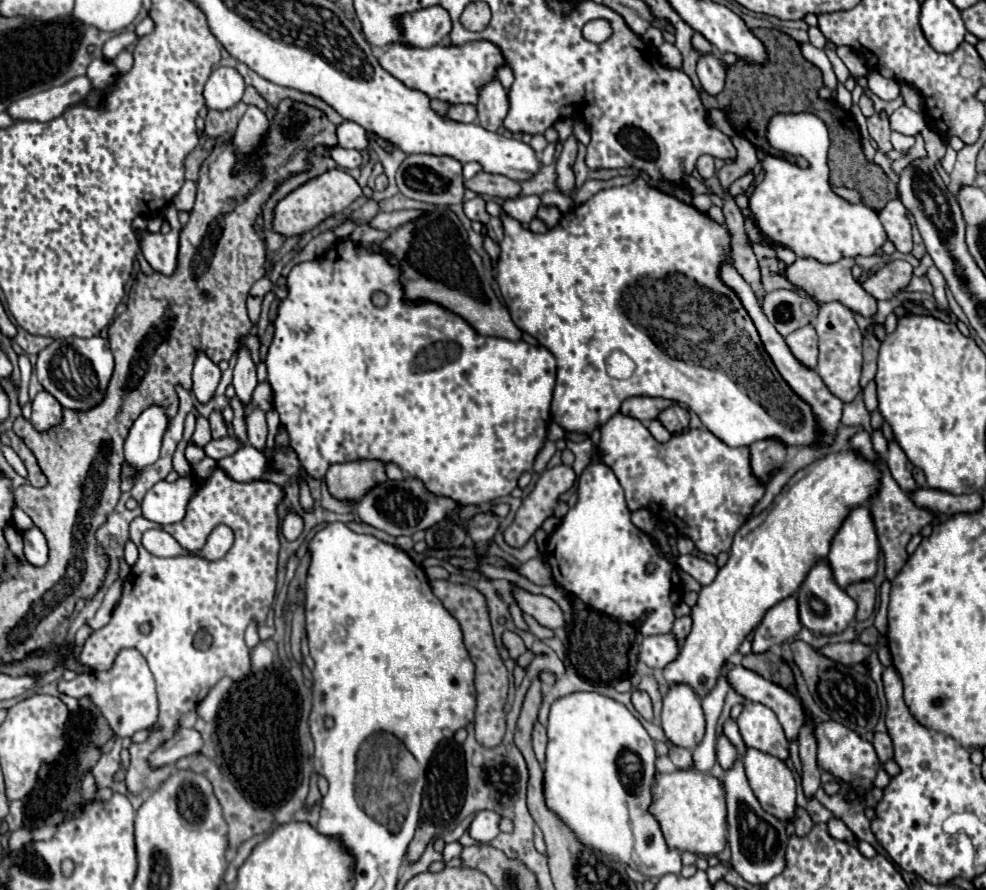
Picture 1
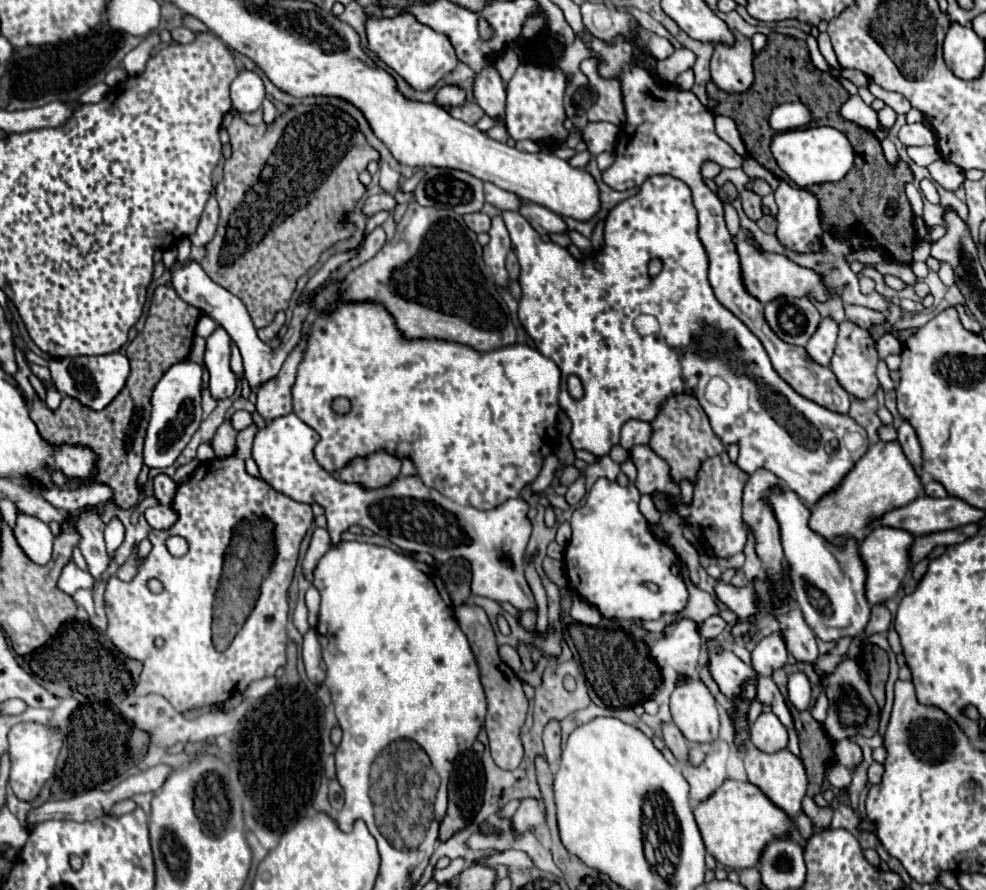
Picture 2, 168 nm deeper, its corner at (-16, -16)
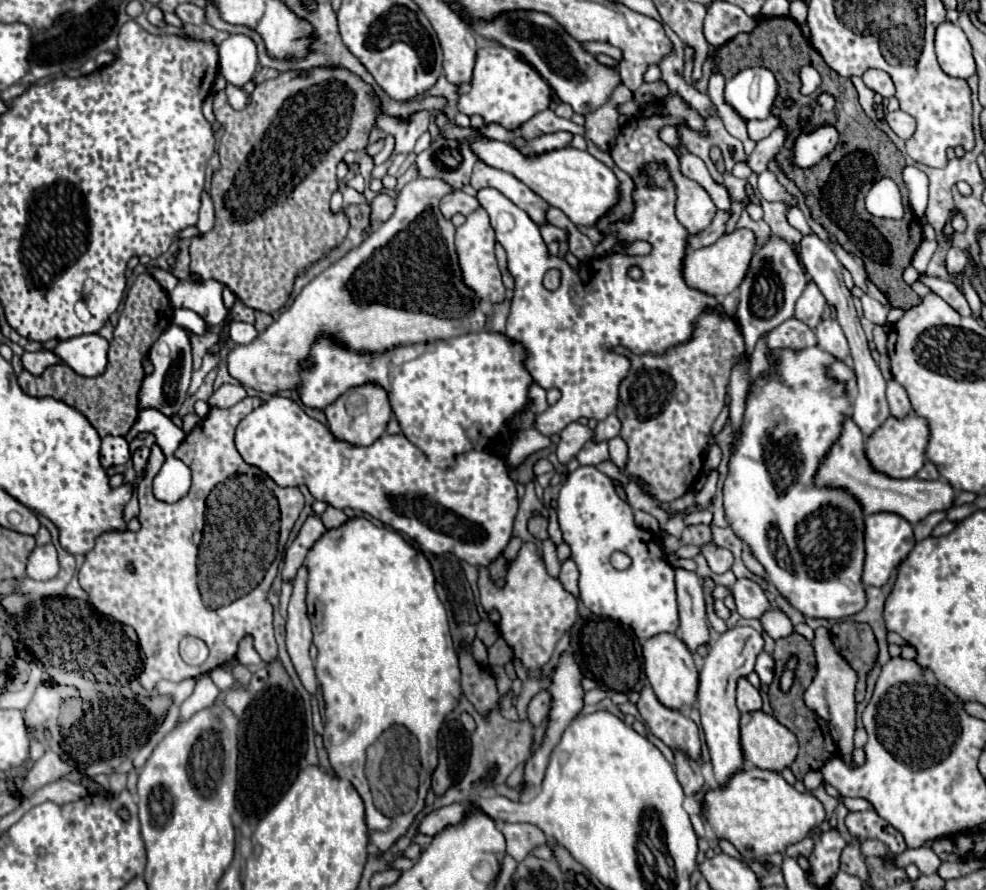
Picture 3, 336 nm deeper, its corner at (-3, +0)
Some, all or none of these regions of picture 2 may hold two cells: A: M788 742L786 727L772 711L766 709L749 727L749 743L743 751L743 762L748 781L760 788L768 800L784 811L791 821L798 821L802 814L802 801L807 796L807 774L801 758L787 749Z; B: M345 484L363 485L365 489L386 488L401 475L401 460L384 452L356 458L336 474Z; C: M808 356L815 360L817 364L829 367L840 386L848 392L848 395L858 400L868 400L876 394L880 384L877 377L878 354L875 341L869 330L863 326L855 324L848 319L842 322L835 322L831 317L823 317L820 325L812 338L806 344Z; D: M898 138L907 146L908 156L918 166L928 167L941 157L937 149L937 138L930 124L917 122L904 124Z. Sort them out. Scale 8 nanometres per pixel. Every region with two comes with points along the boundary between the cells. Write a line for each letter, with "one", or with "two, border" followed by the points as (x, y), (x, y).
A: two, border (749, 743), (767, 753), (786, 749)
B: one
C: two, border (838, 323), (836, 343), (829, 366)
D: two, border (936, 145), (921, 146), (907, 147)

